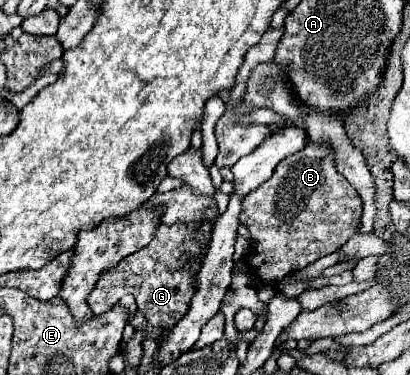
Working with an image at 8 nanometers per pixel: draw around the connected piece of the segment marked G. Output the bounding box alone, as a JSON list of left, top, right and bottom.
[89,223,213,339]

